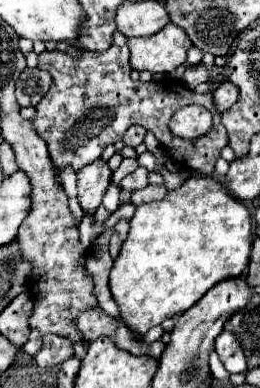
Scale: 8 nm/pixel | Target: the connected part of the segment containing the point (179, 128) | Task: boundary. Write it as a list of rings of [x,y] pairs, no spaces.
[[[189,105],[179,109],[169,122],[170,130],[177,137],[189,140],[205,135],[211,129],[211,125],[213,125],[211,113],[201,105]]]

